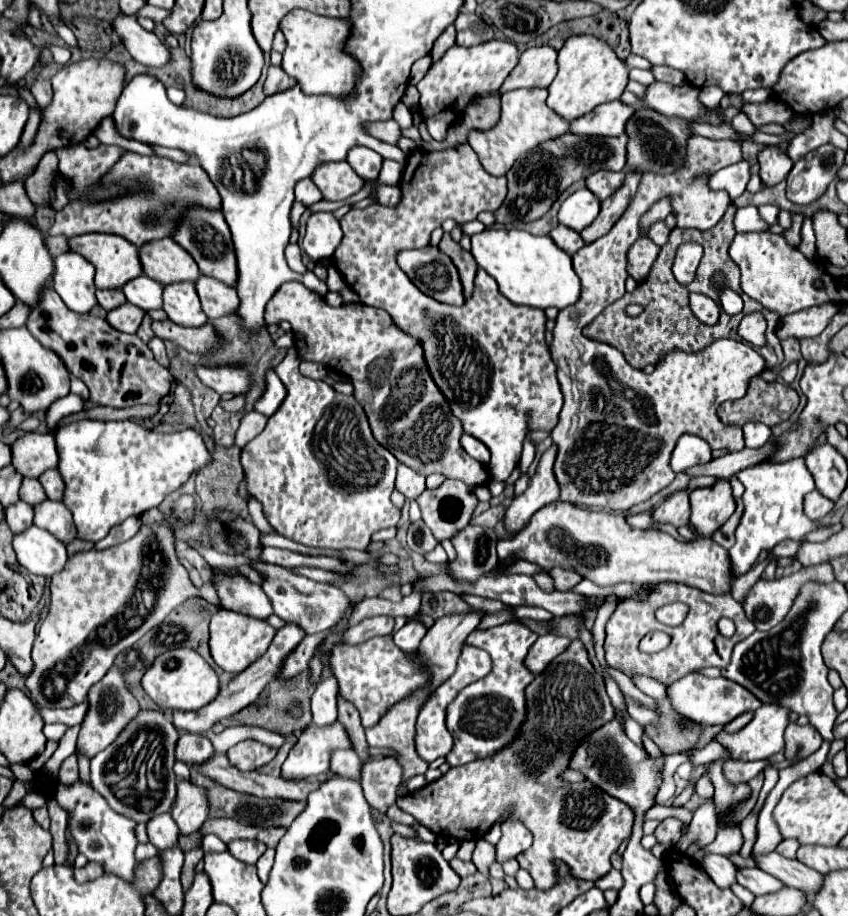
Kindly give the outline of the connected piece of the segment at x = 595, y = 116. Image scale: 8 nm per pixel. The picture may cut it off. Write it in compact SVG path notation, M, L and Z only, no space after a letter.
M619 100L597 106L587 116L581 116L571 122L571 132L579 136L621 136L629 116L637 112L637 106L627 106Z

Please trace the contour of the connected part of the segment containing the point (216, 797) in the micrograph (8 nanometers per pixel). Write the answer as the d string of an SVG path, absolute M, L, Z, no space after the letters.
M195 770L189 772L189 780L191 784L203 786L207 790L207 800L209 800L209 816L207 818L233 818L237 822L243 824L251 824L251 826L289 826L295 816L305 808L305 802L283 802L283 800L261 800L257 796L249 796L249 794L241 794L235 790L227 790L225 786L219 786L217 782L211 782L207 778L201 776L201 772L197 774Z

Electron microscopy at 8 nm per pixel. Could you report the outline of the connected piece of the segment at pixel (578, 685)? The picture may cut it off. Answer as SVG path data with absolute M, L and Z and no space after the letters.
M573 640L571 646L559 654L527 688L527 722L521 728L519 738L497 752L491 758L475 760L471 764L451 768L445 776L435 780L433 784L427 784L425 788L407 794L403 798L397 798L397 806L411 814L421 826L429 828L437 836L453 836L459 840L477 840L483 838L485 832L499 820L499 816L505 812L505 808L513 806L515 812L511 818L521 820L533 834L533 844L521 856L517 856L517 862L521 868L525 868L537 890L549 890L557 884L557 866L555 860L561 860L573 878L579 880L599 880L611 870L611 854L629 838L631 824L633 824L633 810L623 804L621 800L607 796L601 788L595 788L591 782L581 784L567 784L559 780L559 774L567 770L567 762L571 758L573 746L577 740L585 738L593 730L597 730L601 724L613 720L613 706L605 692L603 676L593 668L585 646L581 640Z

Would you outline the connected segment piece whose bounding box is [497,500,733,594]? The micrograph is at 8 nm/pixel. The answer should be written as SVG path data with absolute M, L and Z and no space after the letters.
M555 502L531 516L531 522L511 540L499 540L497 554L501 560L513 556L539 564L541 568L573 568L583 578L599 586L619 582L657 584L677 582L699 588L709 594L723 594L731 590L731 562L727 550L707 538L697 538L683 544L669 534L655 530L637 530L625 522L625 516L611 512L595 512L573 506L569 502Z

